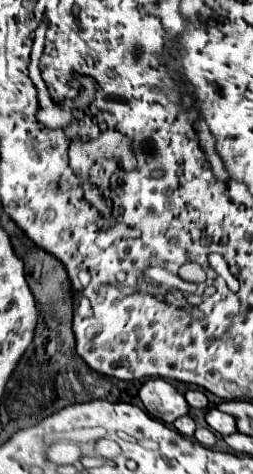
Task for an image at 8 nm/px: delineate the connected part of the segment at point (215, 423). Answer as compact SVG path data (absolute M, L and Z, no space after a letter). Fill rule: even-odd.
M209 409L207 415L205 415L205 419L207 419L209 427L211 427L213 431L221 433L223 437L227 437L227 435L231 435L231 433L237 431L237 429L235 429L235 419L233 419L231 415L219 411L219 409Z

